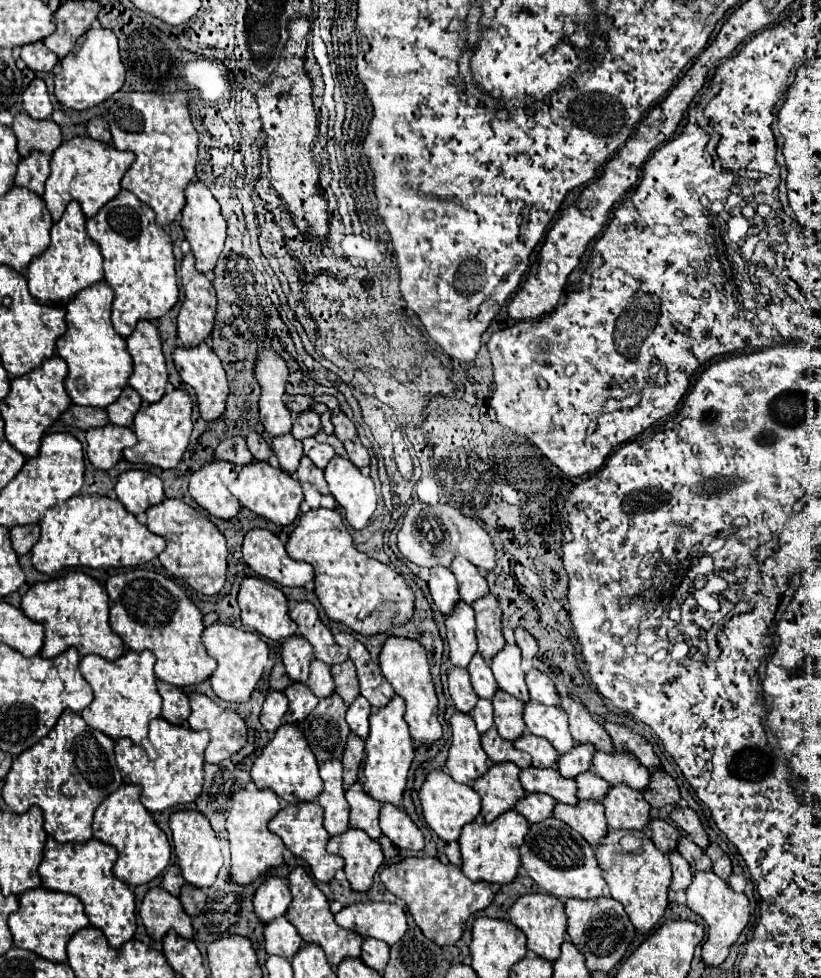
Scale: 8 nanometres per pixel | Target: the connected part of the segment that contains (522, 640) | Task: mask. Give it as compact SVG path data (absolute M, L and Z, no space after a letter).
M516 629L514 635L516 635L516 645L522 651L522 659L532 659L538 653L536 639L526 629Z

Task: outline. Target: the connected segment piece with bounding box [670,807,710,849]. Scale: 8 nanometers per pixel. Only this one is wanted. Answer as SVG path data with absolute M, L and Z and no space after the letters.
M676 807L676 809L672 809L670 819L672 819L680 829L684 829L684 831L688 833L688 837L690 837L698 847L706 849L706 847L710 845L710 843L708 843L708 835L706 835L706 831L704 831L704 827L702 827L698 815L696 815L690 807Z

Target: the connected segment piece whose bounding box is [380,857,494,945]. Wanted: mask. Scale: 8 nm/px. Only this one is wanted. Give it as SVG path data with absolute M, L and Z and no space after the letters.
M406 857L390 867L384 867L380 871L380 879L390 893L406 903L420 931L438 945L456 943L464 933L468 917L488 907L494 899L490 883L472 883L460 867L444 865L440 859L432 857Z

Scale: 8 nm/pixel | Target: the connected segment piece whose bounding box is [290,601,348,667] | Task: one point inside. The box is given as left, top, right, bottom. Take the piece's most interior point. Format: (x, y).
(304, 614)

